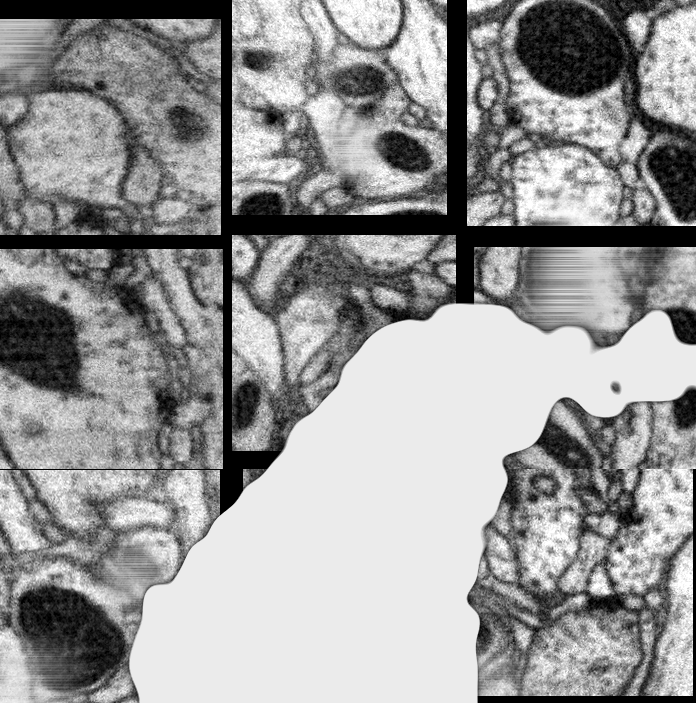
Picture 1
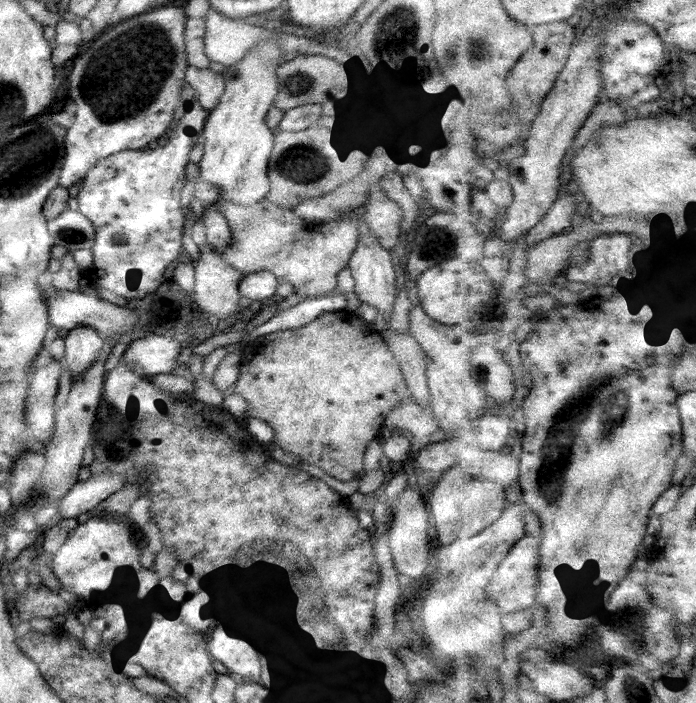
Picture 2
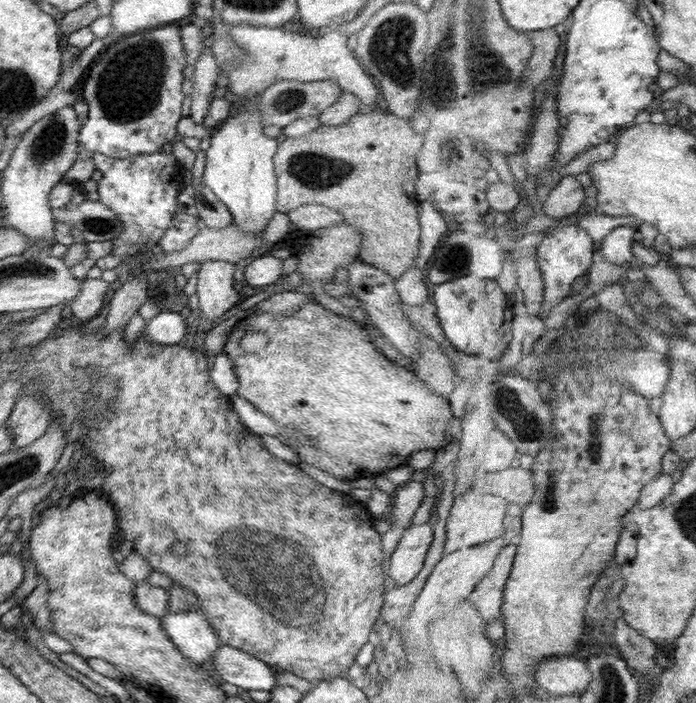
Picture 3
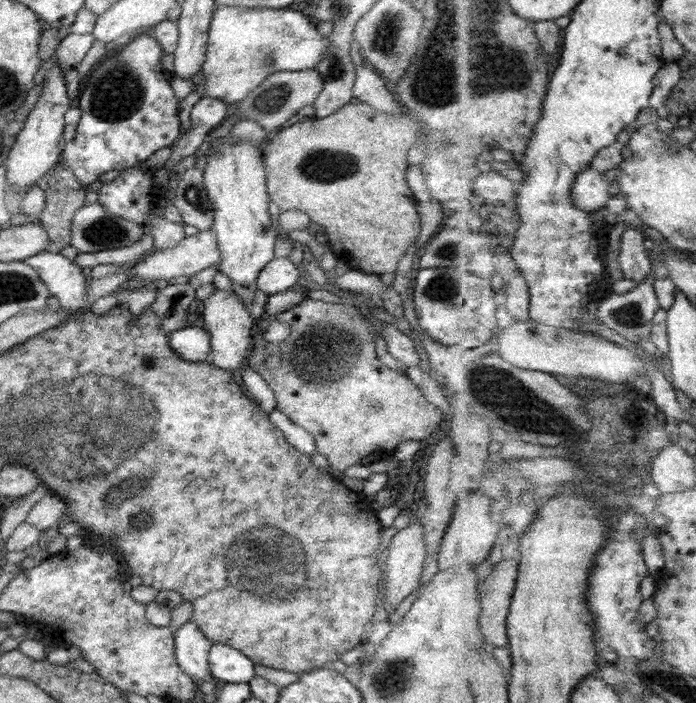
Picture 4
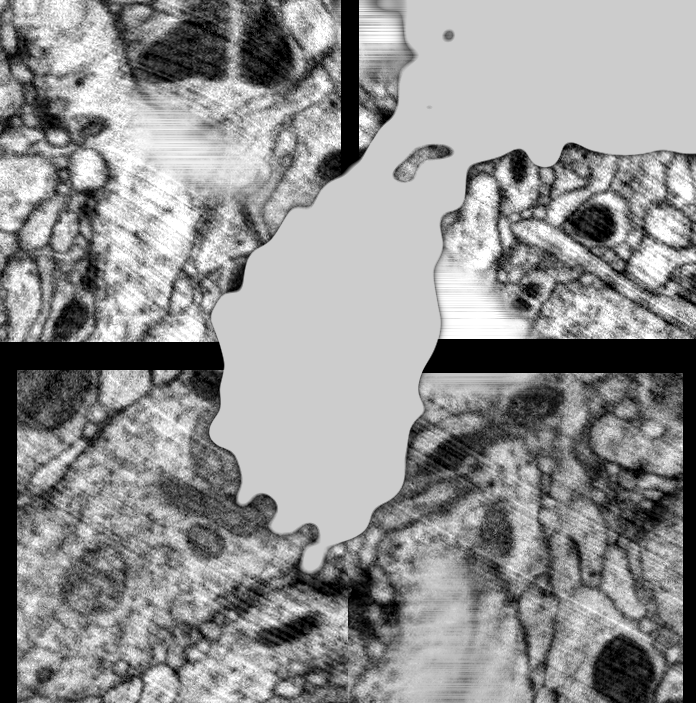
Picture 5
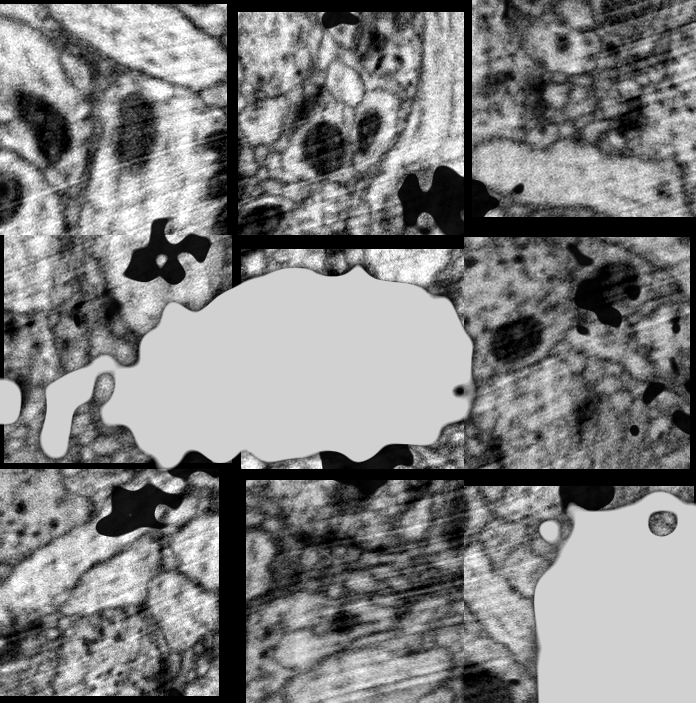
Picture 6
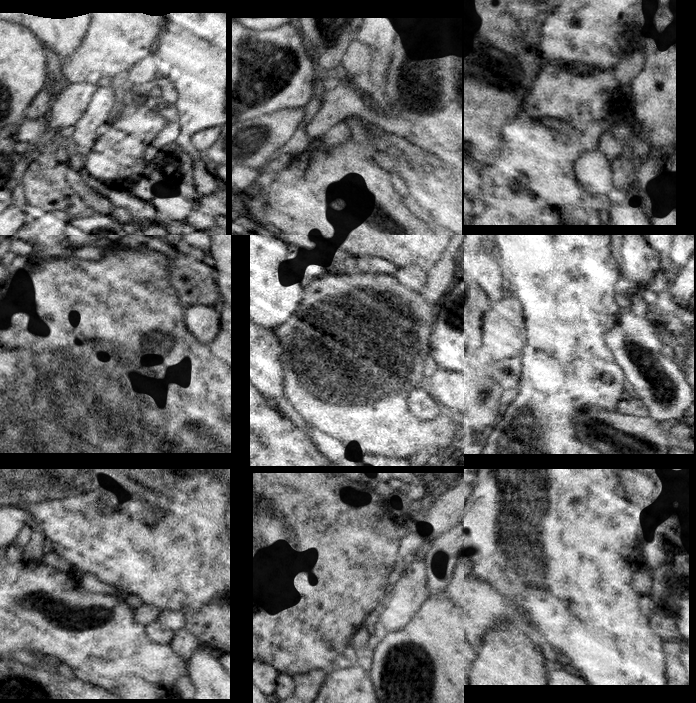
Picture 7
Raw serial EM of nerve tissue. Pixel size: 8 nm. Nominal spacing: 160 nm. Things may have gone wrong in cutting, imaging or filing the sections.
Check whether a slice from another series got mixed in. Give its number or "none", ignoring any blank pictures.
6

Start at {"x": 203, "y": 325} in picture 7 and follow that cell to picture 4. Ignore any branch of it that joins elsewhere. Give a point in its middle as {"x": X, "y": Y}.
{"x": 191, "y": 344}

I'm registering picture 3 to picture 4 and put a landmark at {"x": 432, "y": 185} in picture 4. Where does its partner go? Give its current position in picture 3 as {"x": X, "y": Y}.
{"x": 440, "y": 197}

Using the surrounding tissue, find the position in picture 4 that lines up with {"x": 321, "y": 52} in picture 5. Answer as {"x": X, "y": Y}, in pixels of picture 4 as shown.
{"x": 375, "y": 63}

